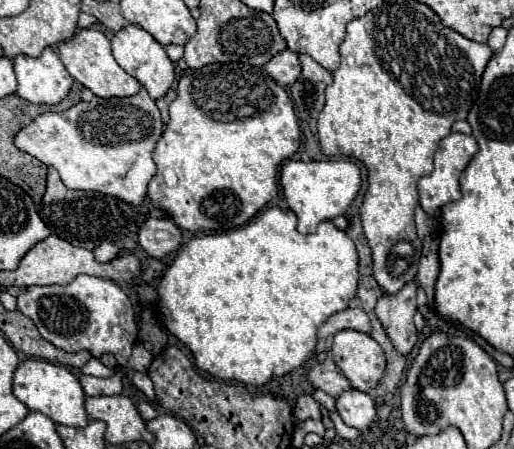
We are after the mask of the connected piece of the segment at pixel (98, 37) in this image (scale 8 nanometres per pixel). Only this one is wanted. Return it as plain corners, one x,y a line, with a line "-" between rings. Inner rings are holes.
85,28
85,30
79,30
73,40
69,42
63,42
59,46
59,58
61,62
65,64
67,72
77,80
81,82
85,88
89,88
95,96
101,96
101,98
113,98
113,96
133,96
141,90
141,84
137,78
129,76
113,58
111,54
111,44
109,44
109,38
101,32
101,30
95,30
95,28

